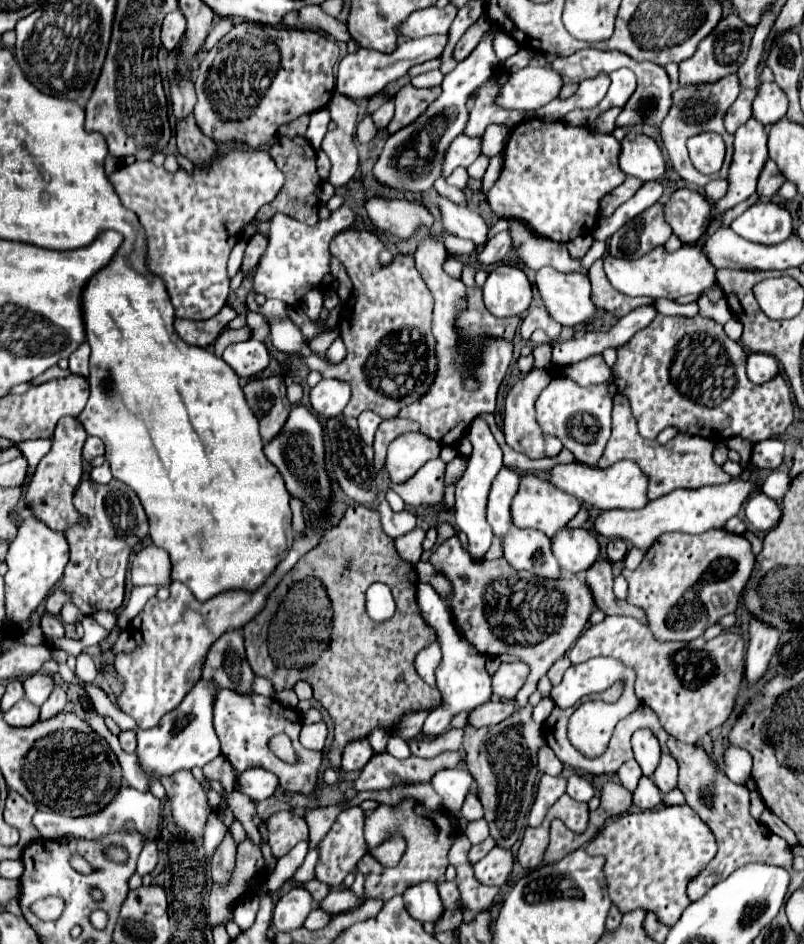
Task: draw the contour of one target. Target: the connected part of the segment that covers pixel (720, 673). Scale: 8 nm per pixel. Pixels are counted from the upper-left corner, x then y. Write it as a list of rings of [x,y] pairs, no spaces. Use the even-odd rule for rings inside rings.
[[[607,616],[603,622],[589,626],[575,642],[575,646],[567,652],[569,660],[573,664],[581,664],[595,656],[613,656],[623,660],[627,666],[637,670],[637,682],[635,692],[637,698],[653,708],[663,724],[663,728],[675,736],[677,740],[695,744],[699,742],[707,732],[711,732],[717,726],[723,726],[725,720],[731,716],[735,704],[737,704],[737,692],[743,682],[745,674],[745,642],[739,634],[723,632],[713,640],[697,638],[689,644],[685,642],[659,642],[653,638],[651,630],[645,622],[639,622],[635,618],[627,616]],[[685,650],[685,654],[693,658],[703,656],[701,664],[701,686],[689,688],[685,682],[685,674],[679,674],[679,668],[685,666],[685,662],[675,662],[675,656]]]

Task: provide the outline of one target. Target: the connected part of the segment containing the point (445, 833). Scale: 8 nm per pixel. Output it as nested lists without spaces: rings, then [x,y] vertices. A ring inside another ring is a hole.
[[[405,798],[397,806],[379,804],[371,814],[365,816],[363,832],[365,832],[369,850],[377,848],[387,838],[389,832],[401,832],[407,840],[407,850],[401,862],[393,868],[381,866],[371,854],[365,854],[357,864],[357,870],[365,876],[365,898],[379,898],[379,900],[389,900],[397,894],[403,894],[413,884],[419,884],[425,880],[437,882],[441,876],[445,876],[445,870],[449,866],[447,854],[455,842],[453,834],[457,834],[457,830],[449,822],[447,810],[441,808],[431,812],[429,808],[425,808],[421,802],[413,798]]]

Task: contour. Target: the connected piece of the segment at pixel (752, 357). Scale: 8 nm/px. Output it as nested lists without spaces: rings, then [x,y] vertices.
[[[749,354],[747,376],[753,384],[765,384],[779,374],[779,362],[769,354]]]

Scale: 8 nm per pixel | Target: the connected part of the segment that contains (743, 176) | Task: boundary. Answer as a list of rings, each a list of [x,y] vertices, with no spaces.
[[[749,118],[737,132],[735,132],[735,142],[733,142],[733,146],[735,146],[735,152],[733,152],[733,162],[731,162],[731,168],[729,168],[729,188],[727,188],[727,194],[723,196],[723,198],[719,198],[711,208],[713,208],[713,212],[711,212],[711,222],[719,216],[719,214],[723,214],[723,212],[727,212],[729,208],[733,208],[733,206],[737,206],[739,202],[743,202],[743,200],[747,200],[753,192],[755,192],[755,186],[757,186],[757,178],[759,178],[759,174],[761,174],[761,170],[763,170],[763,166],[765,166],[765,160],[767,160],[767,134],[765,134],[765,128],[763,128],[763,124],[759,124],[757,120],[753,120],[753,118]]]

